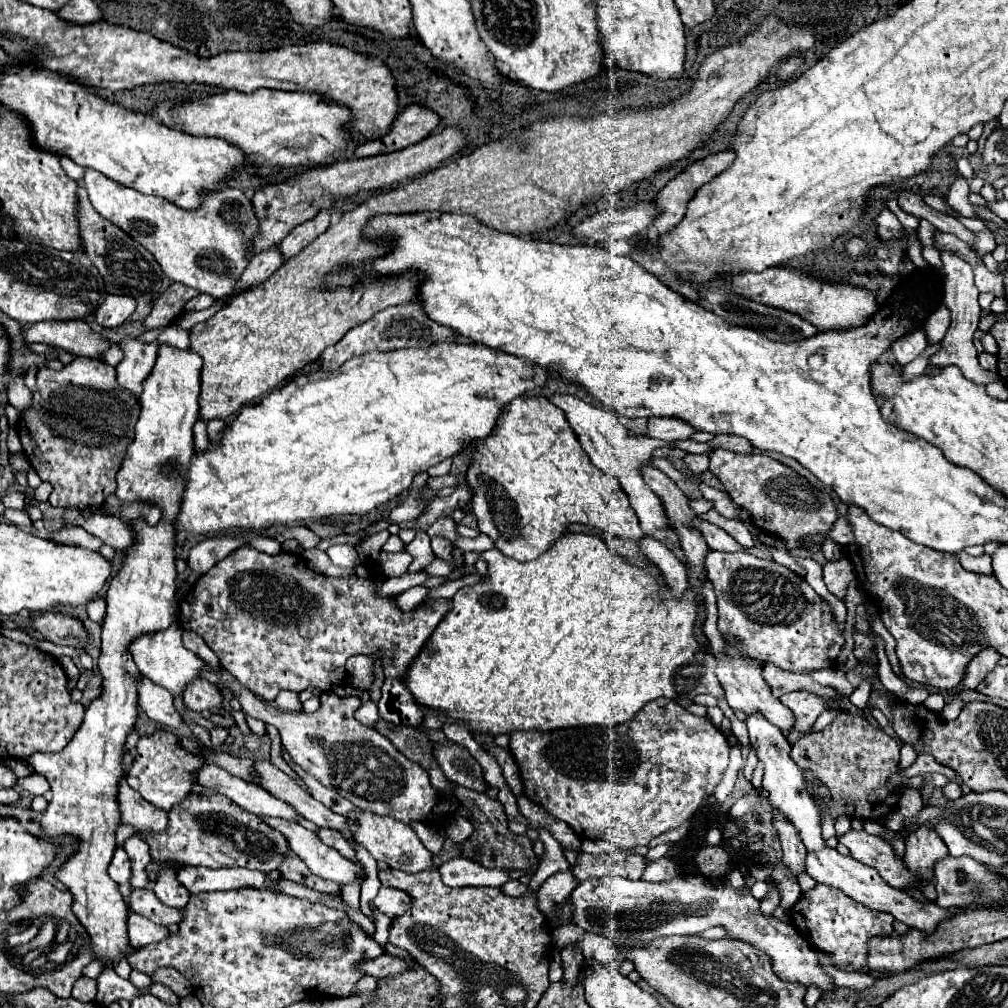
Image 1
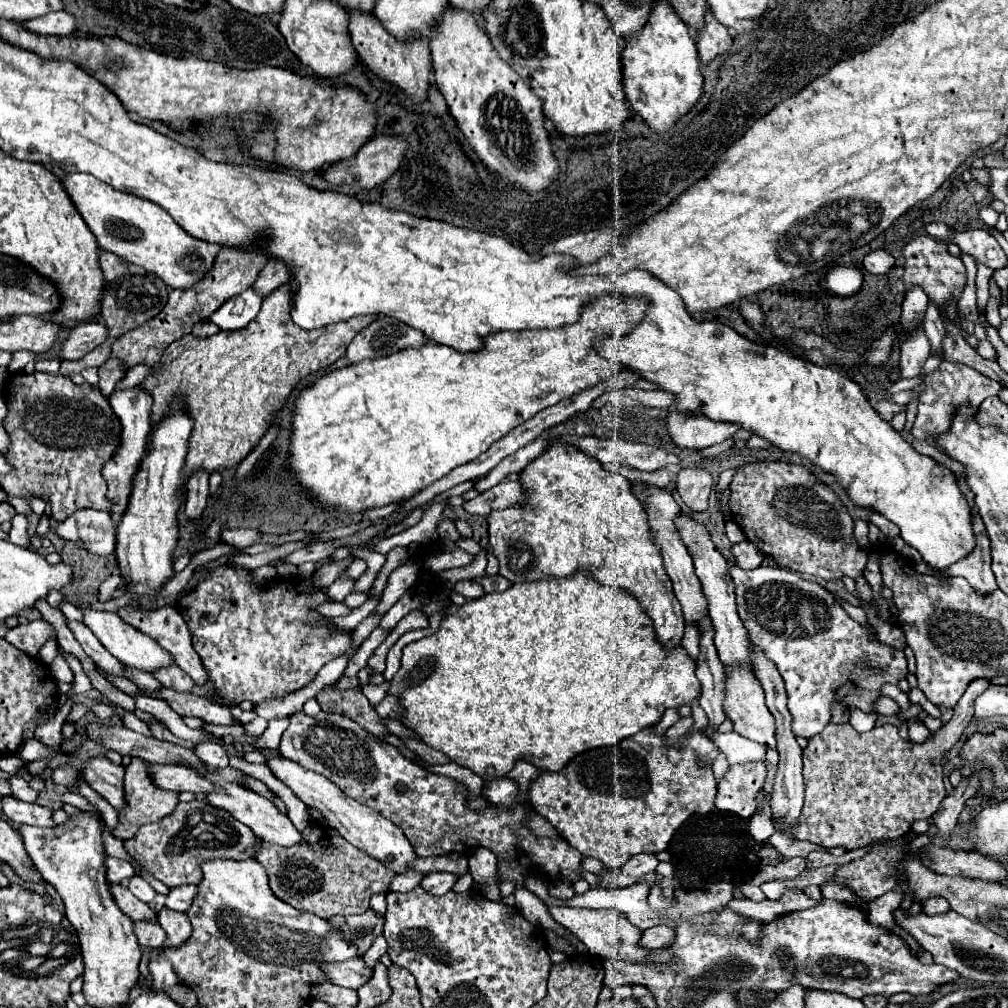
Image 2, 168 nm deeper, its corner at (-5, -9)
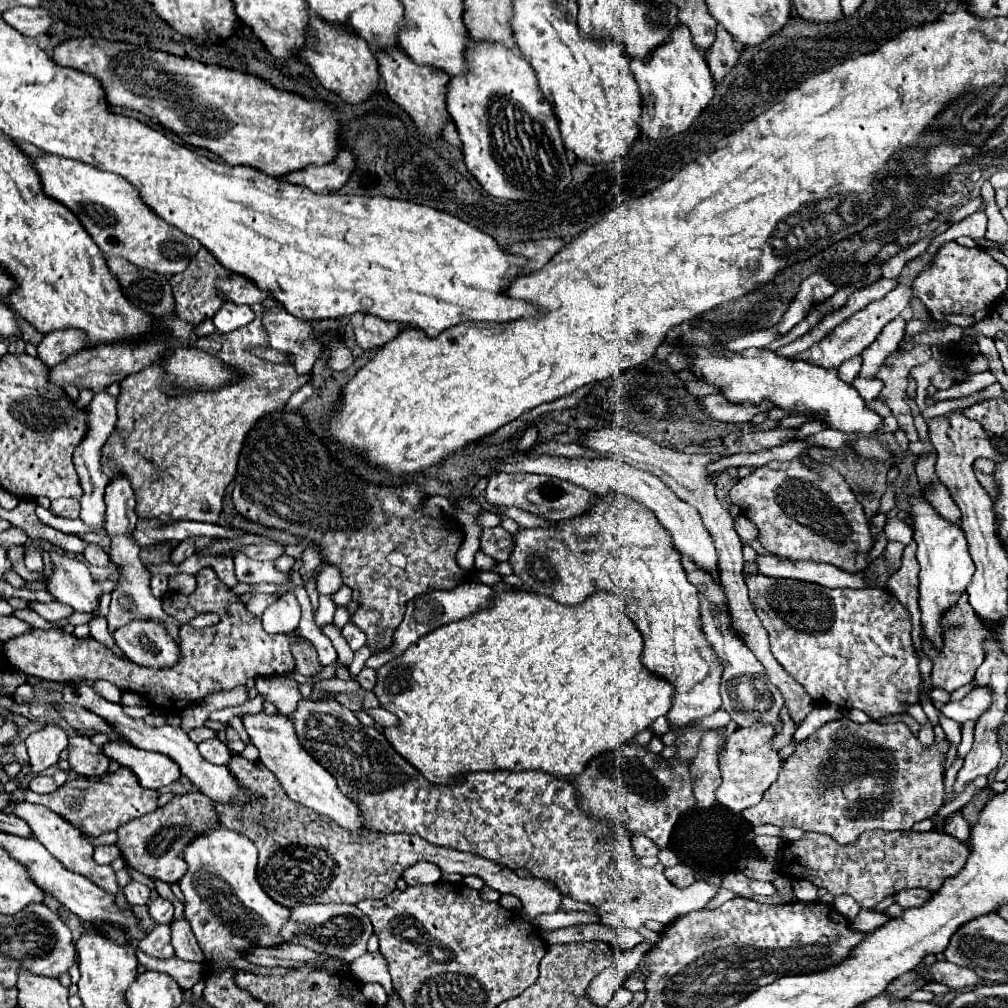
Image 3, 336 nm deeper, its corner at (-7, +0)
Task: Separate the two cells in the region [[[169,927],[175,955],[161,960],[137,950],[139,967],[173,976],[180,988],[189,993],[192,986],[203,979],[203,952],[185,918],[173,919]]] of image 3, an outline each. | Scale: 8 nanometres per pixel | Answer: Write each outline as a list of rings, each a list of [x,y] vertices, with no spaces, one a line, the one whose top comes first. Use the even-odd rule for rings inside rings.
[[[173,919],[169,922],[171,943],[175,955],[181,960],[203,962],[203,952],[198,945],[190,923],[183,919]]]
[[[137,950],[139,967],[142,970],[151,970],[173,976],[182,990],[190,992],[192,986],[203,979],[203,964],[187,960],[181,960],[174,955],[172,958],[161,960],[148,956]]]

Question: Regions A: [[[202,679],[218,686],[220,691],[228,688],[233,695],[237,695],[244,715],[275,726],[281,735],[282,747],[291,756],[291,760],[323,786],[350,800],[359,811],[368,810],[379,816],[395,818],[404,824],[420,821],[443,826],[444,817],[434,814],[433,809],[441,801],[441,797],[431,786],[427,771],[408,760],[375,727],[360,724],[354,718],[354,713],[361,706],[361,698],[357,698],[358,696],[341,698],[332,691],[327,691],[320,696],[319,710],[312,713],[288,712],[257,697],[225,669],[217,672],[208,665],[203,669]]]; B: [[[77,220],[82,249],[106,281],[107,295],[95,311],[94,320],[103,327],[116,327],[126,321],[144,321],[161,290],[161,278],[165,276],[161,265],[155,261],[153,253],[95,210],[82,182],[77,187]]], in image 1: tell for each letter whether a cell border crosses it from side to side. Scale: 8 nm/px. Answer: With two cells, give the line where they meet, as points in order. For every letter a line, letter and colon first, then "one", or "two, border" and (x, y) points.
A: one
B: two, border (107, 294), (130, 294), (135, 299), (137, 303), (134, 312), (128, 320)

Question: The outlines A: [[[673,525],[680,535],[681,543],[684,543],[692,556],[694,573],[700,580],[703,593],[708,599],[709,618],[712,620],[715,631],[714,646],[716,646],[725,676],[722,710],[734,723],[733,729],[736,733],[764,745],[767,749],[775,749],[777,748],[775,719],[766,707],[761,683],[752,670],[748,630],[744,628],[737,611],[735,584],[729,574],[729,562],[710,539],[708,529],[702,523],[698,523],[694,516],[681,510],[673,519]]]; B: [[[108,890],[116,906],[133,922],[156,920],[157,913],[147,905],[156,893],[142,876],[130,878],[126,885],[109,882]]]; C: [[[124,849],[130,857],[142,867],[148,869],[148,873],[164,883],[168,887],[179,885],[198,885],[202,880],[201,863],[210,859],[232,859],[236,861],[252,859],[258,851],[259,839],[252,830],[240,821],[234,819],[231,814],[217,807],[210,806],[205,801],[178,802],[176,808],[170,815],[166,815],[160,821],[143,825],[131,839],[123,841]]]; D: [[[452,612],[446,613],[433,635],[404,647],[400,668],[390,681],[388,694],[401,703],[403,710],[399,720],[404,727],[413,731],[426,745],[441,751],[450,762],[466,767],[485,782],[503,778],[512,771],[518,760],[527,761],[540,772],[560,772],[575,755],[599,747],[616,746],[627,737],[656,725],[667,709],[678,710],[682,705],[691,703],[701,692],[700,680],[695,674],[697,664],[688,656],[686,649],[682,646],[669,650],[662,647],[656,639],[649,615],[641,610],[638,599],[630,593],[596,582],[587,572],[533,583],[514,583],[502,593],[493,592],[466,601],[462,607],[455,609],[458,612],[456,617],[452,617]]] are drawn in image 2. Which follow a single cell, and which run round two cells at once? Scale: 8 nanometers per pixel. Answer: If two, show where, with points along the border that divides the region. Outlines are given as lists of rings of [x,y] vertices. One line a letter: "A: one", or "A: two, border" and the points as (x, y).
A: two, border (723, 666), (738, 663), (748, 665), (751, 669)
B: two, border (126, 885), (139, 900), (146, 904)
C: one
D: one

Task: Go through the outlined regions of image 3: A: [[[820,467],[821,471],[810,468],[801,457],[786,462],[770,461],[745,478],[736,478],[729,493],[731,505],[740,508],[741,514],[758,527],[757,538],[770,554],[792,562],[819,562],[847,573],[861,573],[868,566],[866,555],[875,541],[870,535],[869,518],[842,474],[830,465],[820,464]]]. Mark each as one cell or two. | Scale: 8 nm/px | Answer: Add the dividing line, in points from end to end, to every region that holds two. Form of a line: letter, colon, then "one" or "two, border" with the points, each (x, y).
A: one

